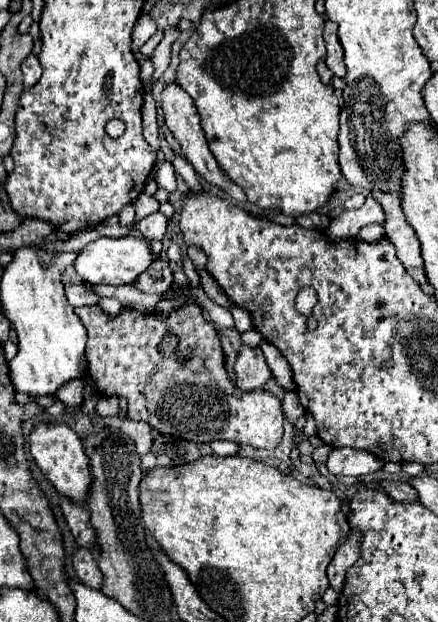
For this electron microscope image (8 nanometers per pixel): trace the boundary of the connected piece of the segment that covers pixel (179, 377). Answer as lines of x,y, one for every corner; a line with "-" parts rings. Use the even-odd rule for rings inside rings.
184,304
180,308
174,308
166,318
162,318
160,314
144,314
134,308
122,308
118,316
106,314
100,306
80,306
74,312
88,330
88,374
96,382
102,396
126,396
132,420
148,422
152,430
156,430
158,434
176,436
196,444
228,440
266,450
272,450
280,444
284,434
282,404
276,396
272,396
266,390
242,392
238,386
230,382
224,370
224,352
216,328
212,322
204,318
202,308
198,304
-
166,334
174,334
178,338
178,348
170,358
164,358
160,354
160,344

